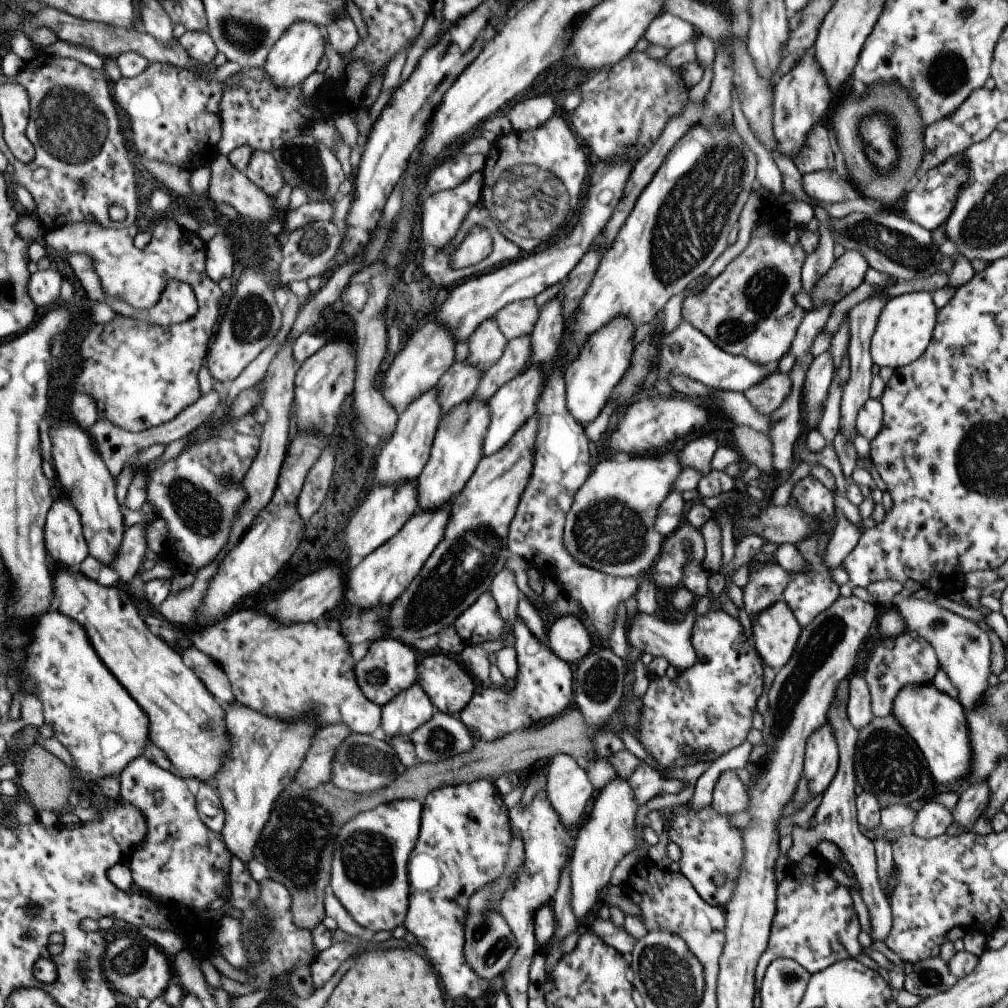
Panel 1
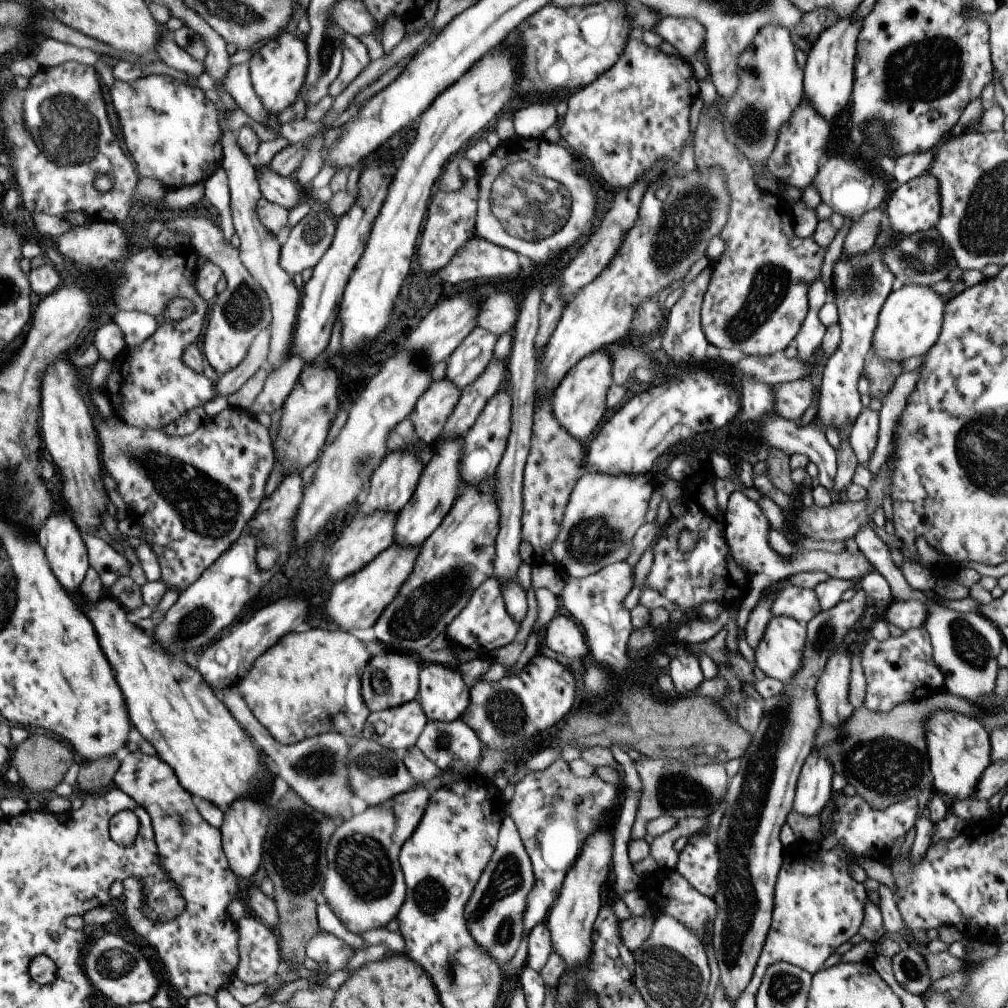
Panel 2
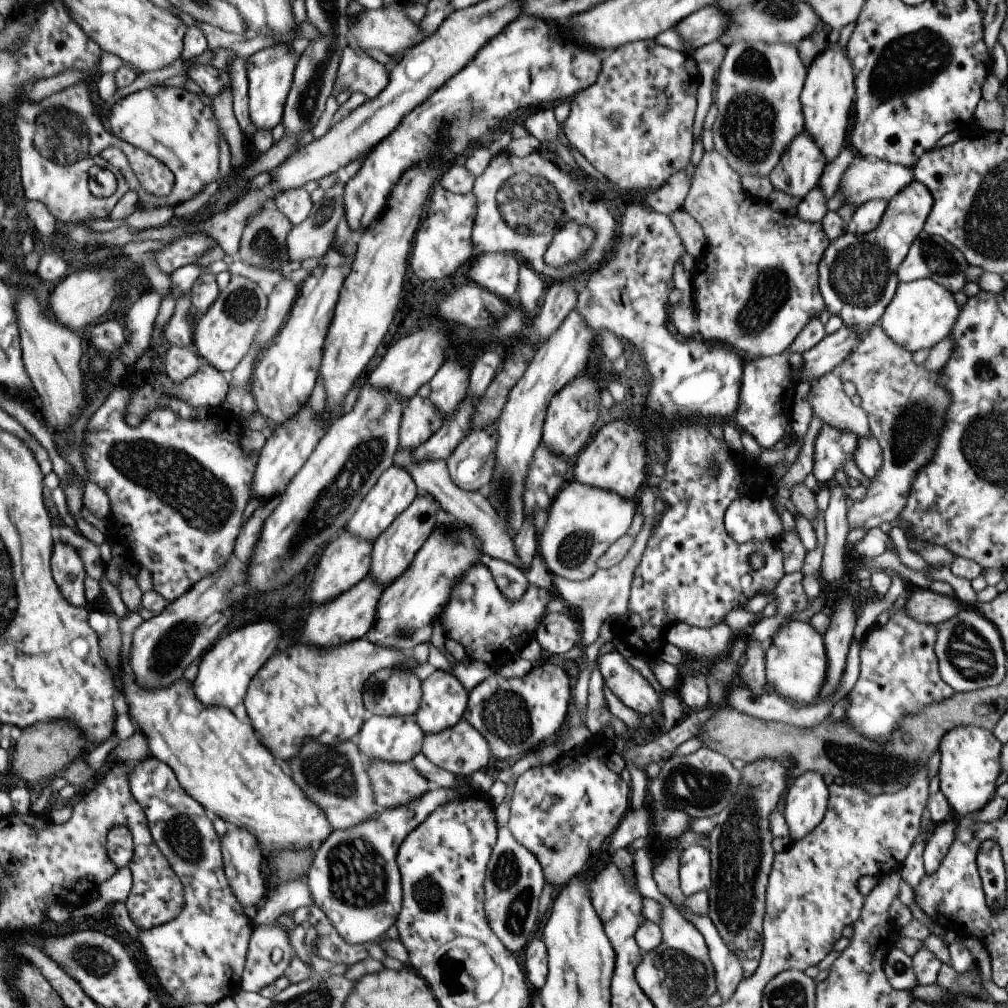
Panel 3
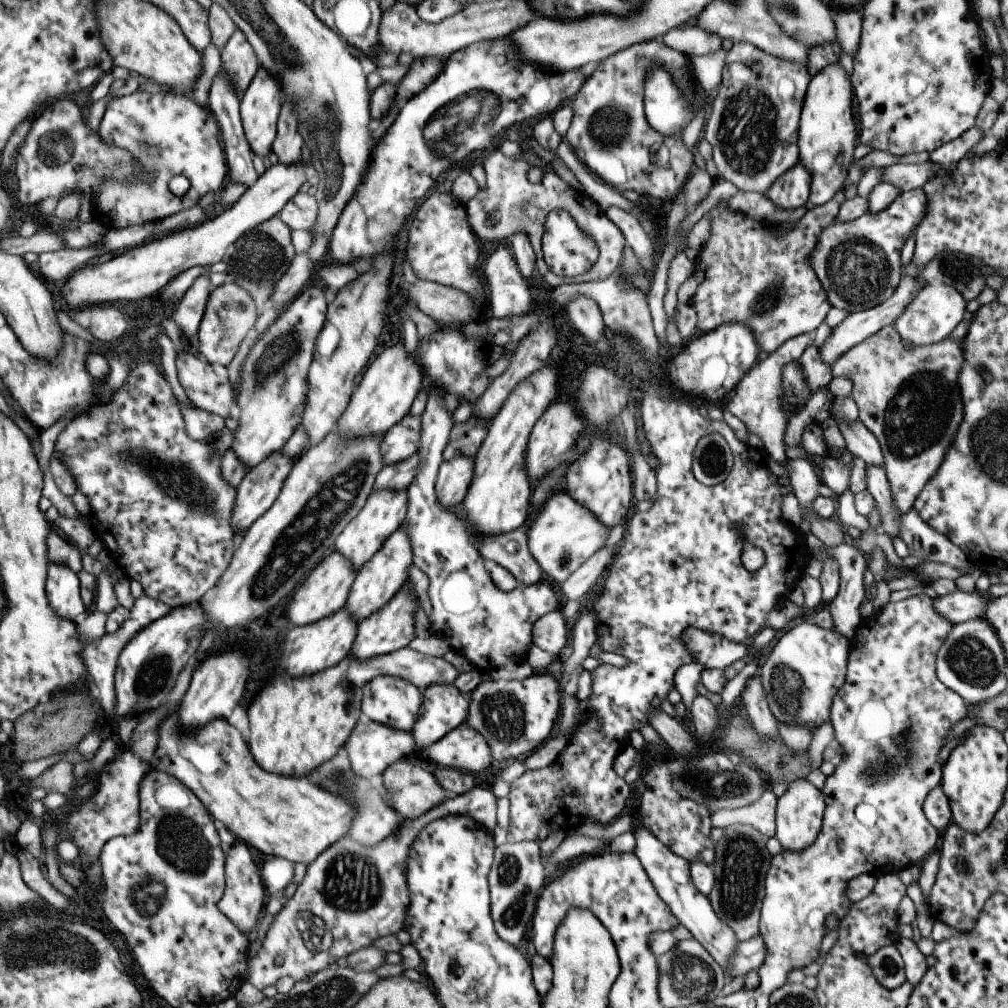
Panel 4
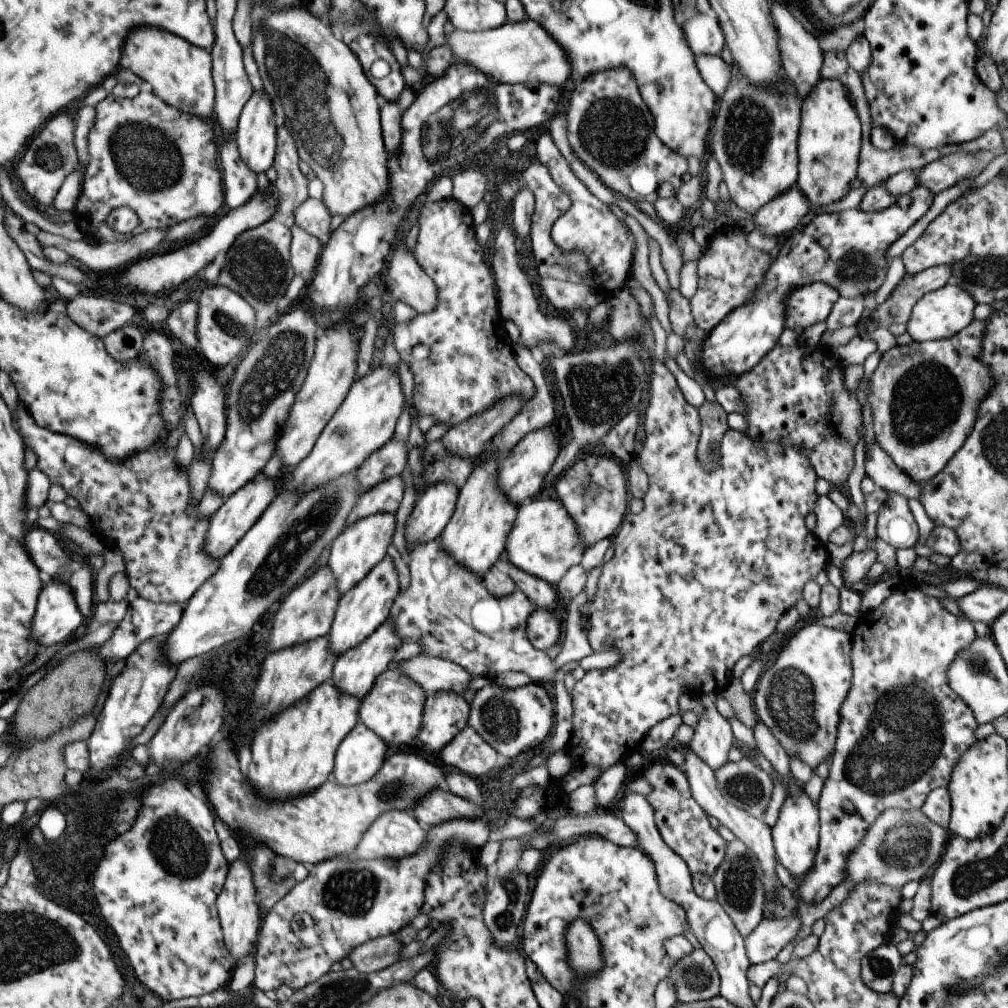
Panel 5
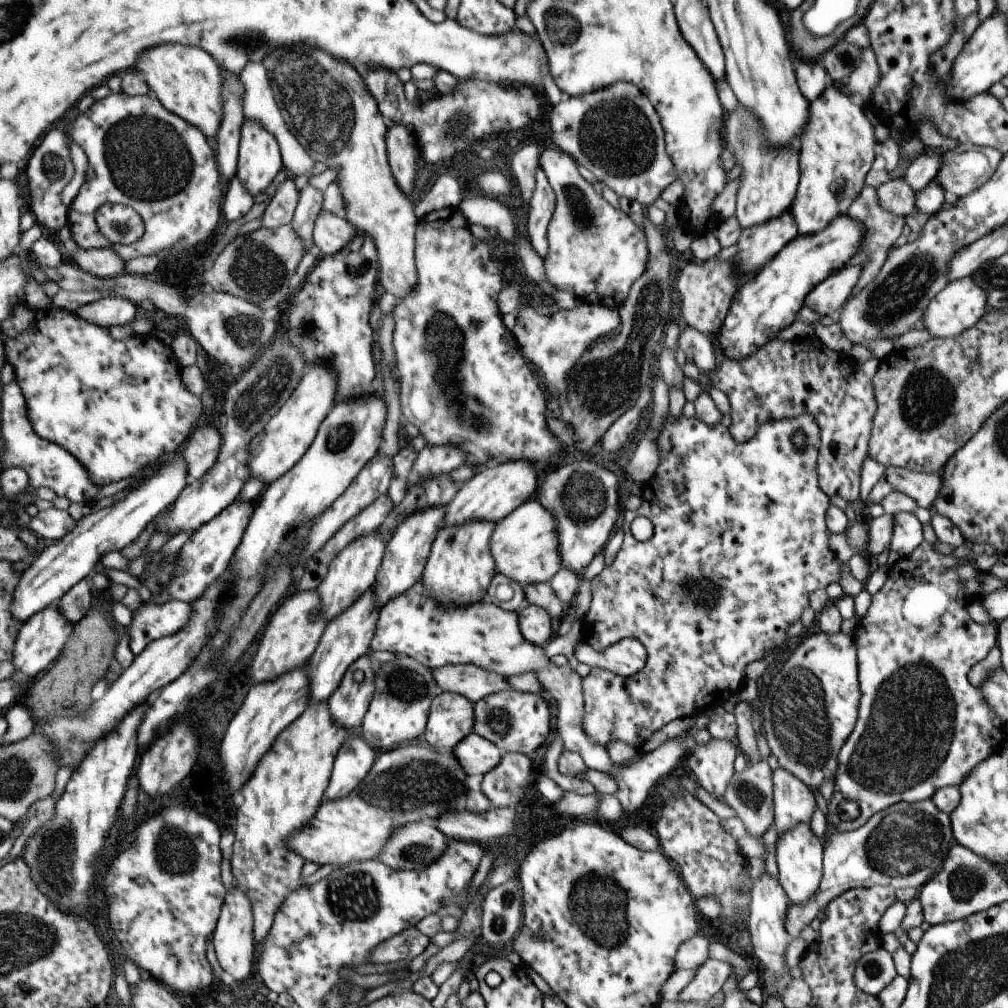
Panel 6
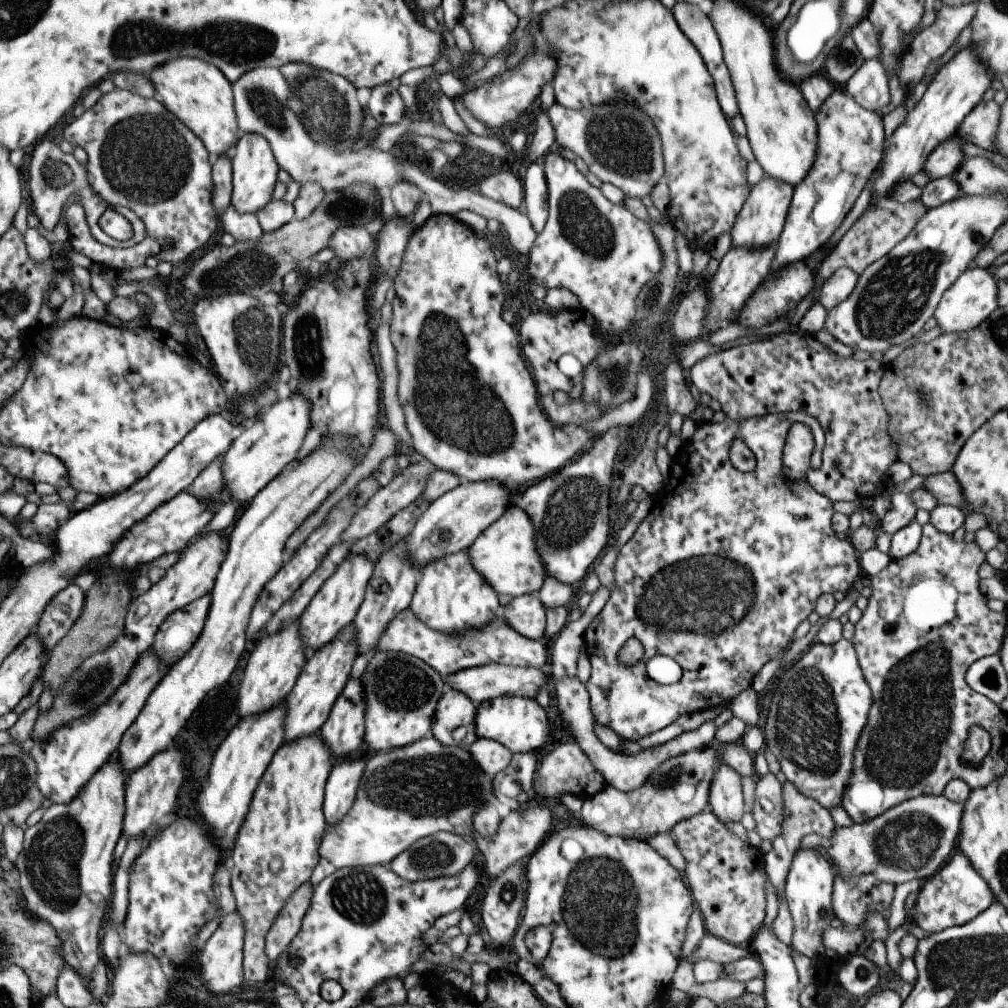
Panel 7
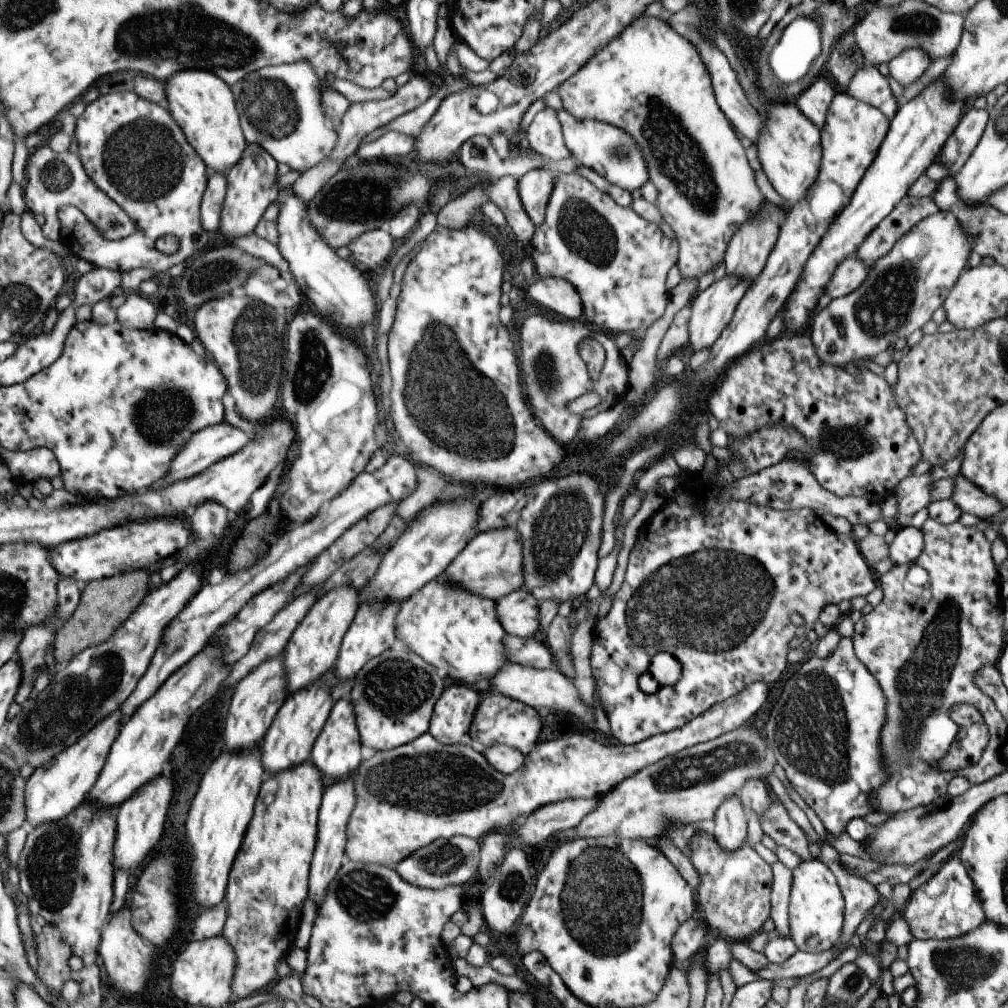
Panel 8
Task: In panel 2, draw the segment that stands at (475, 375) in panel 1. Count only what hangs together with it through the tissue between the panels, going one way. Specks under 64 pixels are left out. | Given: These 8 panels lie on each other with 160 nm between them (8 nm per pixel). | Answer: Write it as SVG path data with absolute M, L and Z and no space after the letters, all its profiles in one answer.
M445 376L431 381L426 392L418 399L409 420L416 438L427 446L440 436L447 417L460 397L457 388Z

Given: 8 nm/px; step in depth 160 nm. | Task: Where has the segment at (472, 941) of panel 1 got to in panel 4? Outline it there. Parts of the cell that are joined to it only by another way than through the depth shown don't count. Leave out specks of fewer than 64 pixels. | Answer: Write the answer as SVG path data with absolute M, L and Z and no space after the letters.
M533 841L502 843L494 847L492 863L487 875L489 914L495 932L501 940L514 946L525 936L536 907L536 900L545 882L544 866L539 856L539 845Z

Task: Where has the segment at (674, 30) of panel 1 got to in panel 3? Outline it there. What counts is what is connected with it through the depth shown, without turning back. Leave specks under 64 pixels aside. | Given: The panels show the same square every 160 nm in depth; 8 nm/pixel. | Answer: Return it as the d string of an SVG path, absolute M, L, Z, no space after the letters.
M707 5L685 15L673 26L686 47L695 50L707 44L726 29L726 16L717 8Z

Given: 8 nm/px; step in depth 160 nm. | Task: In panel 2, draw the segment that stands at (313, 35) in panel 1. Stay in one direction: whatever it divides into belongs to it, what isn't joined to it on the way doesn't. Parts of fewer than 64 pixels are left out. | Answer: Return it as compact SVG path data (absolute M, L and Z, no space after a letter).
M294 32L279 33L259 50L252 54L249 60L252 81L269 113L281 114L287 106L297 102L302 94L310 65L310 52L307 38L299 39Z

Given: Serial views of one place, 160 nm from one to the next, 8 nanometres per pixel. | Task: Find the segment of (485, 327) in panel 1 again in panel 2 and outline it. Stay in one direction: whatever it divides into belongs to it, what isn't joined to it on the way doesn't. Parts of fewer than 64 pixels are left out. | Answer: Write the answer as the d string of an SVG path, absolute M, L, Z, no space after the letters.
M473 328L449 355L445 378L460 390L472 383L492 359L496 340L491 331Z

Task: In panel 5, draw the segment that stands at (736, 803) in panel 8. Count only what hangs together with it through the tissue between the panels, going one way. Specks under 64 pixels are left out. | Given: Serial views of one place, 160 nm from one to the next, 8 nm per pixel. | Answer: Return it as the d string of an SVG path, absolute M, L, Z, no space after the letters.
M713 691L706 692L699 698L702 711L697 716L694 733L687 746L711 770L727 761L729 748L736 744L726 718L715 708L715 701L716 694Z

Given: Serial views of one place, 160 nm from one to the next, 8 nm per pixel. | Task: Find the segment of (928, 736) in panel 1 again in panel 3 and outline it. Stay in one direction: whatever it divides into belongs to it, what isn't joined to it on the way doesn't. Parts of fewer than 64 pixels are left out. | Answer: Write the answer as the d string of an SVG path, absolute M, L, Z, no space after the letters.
M959 725L942 734L938 744L938 790L947 799L953 815L959 818L965 815L973 817L978 810L981 810L995 796L995 780L1001 773L998 761L1001 747L1002 744L993 736L992 731L988 731L985 727Z

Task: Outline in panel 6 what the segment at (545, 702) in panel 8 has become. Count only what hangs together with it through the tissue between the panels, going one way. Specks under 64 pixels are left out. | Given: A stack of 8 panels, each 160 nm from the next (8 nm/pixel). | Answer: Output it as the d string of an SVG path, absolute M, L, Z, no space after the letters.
M445 665L430 671L442 691L460 694L472 703L488 694L509 689L506 677L473 665Z

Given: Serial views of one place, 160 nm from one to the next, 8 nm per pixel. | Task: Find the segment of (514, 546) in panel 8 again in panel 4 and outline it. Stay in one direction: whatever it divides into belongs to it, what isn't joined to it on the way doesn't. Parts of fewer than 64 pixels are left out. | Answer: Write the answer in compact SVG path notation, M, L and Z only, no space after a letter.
M555 490L531 517L526 529L526 545L531 556L537 561L541 572L560 584L574 570L577 570L607 540L610 530L581 503L575 502L565 490Z

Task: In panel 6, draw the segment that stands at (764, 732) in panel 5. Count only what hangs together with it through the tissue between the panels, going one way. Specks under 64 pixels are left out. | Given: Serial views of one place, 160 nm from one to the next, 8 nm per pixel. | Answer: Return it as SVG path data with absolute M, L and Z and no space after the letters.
M777 767L772 770L772 805L774 822L778 836L790 826L808 822L816 806L812 793L801 779L787 769Z

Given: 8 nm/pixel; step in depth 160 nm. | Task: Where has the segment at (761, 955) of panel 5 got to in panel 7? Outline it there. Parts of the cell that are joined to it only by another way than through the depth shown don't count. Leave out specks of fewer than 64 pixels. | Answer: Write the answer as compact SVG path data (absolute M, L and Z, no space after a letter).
M943 794L921 795L905 800L865 823L853 823L848 828L835 826L833 838L824 843L833 860L829 864L844 876L873 874L879 882L889 882L893 886L915 879L923 882L951 856L962 812L963 802L949 802Z

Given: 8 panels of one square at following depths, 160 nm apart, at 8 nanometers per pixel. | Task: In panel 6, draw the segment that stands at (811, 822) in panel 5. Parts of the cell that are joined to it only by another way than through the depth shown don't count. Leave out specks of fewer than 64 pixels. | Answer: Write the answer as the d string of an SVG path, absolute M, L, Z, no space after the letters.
M800 822L790 826L780 834L775 843L775 862L778 881L791 903L802 905L813 894L818 892L818 884L822 875L822 844L809 829L808 822Z

